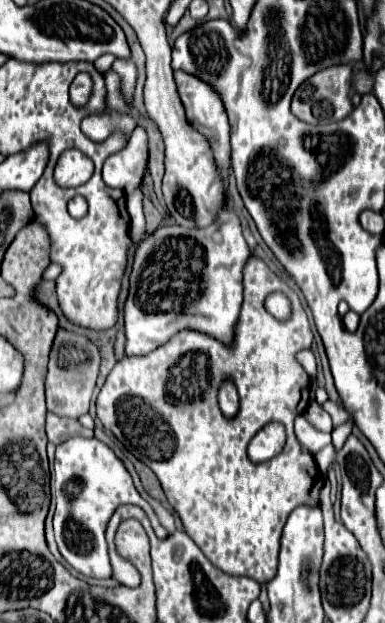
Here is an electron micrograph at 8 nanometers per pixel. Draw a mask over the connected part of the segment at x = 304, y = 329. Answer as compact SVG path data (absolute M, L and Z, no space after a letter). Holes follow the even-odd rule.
M252 255L244 267L244 303L236 325L236 339L230 349L204 333L180 331L166 345L144 357L122 357L100 391L96 411L102 425L110 429L134 457L156 473L170 505L180 515L186 533L210 563L228 575L252 577L258 583L270 581L276 575L280 533L290 511L296 505L318 503L318 489L322 488L324 477L318 471L312 453L304 451L294 435L294 419L310 401L310 377L294 355L302 349L310 349L310 345L312 331L298 295L276 277L262 259ZM276 291L290 299L292 313L286 321L278 321L264 307L266 297ZM224 381L232 381L238 389L240 411L234 417L226 417L218 407L218 389ZM168 397L188 397L188 403L172 405ZM270 421L286 425L286 447L270 461L258 465L250 463L246 447Z

